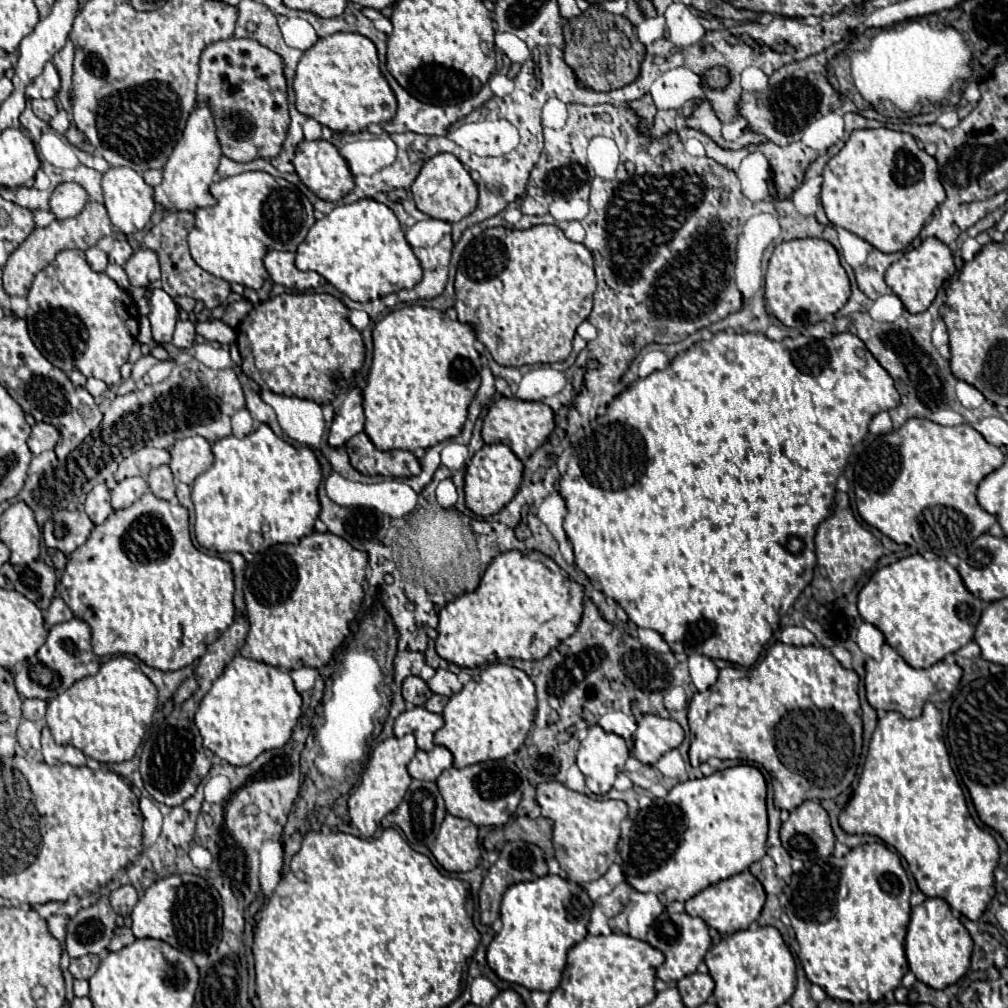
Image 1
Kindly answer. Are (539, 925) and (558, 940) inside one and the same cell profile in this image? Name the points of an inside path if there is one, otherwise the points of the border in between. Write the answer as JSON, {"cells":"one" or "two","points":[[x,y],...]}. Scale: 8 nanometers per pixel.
{"cells":"one","points":[[550,931]]}

